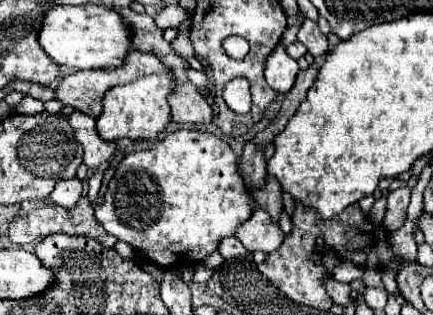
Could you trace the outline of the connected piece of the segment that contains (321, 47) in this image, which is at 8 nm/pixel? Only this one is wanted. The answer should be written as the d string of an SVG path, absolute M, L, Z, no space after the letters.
M305 20L305 22L303 22L303 26L301 26L299 34L297 34L297 40L299 40L299 42L307 48L307 52L309 52L311 56L315 56L315 58L327 54L327 48L329 48L327 36L323 36L323 34L319 32L317 22L313 22L313 20Z

